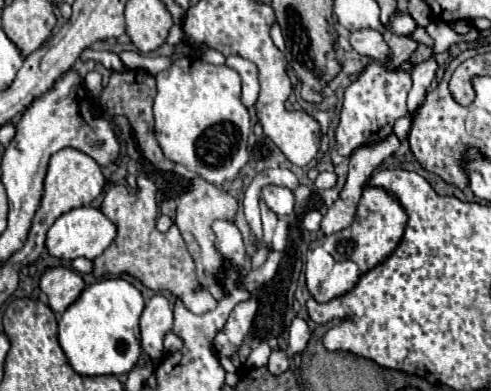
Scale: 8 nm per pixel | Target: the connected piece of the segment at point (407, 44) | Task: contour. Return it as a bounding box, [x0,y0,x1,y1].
[383,30,417,68]

